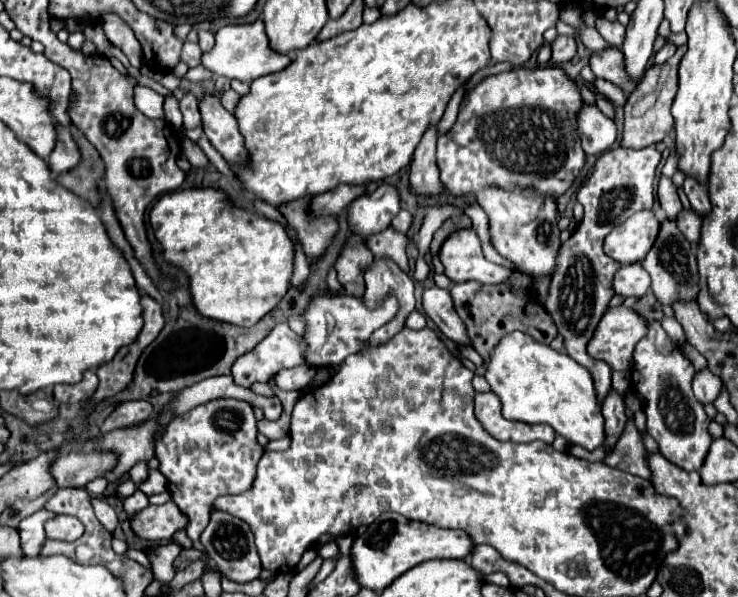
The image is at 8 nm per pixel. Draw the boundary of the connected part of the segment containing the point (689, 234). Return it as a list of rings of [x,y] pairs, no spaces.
[[[681,211],[677,217],[677,227],[685,235],[689,243],[695,243],[701,239],[701,217],[697,217],[695,211]]]

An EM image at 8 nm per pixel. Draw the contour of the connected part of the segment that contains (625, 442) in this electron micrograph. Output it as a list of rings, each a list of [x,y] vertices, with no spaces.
[[[633,417],[627,419],[627,425],[615,445],[615,451],[605,459],[607,465],[613,465],[621,471],[639,475],[643,479],[649,479],[649,465],[645,465],[645,447],[641,443],[641,435],[635,427]]]

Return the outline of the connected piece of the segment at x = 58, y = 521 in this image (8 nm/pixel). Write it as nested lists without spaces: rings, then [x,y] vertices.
[[[57,515],[55,519],[45,521],[45,533],[49,539],[77,541],[83,535],[83,525],[81,525],[81,521],[77,521],[77,517]]]

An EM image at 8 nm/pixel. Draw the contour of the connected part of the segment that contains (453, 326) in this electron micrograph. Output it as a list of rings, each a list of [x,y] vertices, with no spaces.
[[[439,287],[427,289],[423,293],[423,307],[425,307],[425,313],[443,331],[445,337],[449,337],[451,341],[455,341],[457,345],[471,347],[469,335],[465,333],[465,323],[461,321],[461,317],[457,317],[457,311],[453,307],[449,291],[439,289]]]

